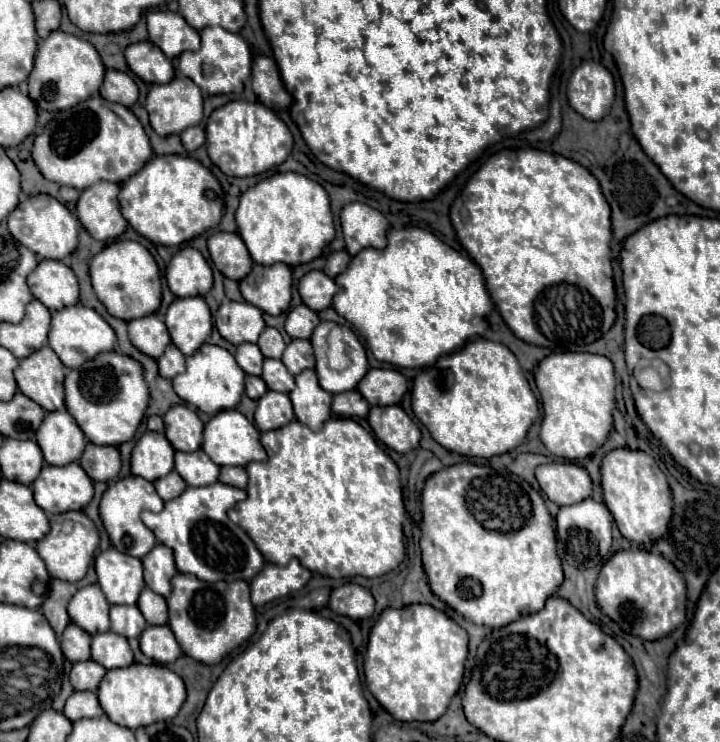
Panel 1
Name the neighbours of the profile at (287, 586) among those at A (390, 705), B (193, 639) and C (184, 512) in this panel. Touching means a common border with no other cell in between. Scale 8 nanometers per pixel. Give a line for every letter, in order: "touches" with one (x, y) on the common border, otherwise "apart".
A: apart
B: touches (249, 596)
C: touches (257, 573)

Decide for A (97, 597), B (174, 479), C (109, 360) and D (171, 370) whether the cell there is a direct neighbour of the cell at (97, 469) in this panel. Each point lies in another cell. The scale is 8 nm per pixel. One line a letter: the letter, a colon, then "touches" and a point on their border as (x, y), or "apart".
A: apart
B: apart
C: touches (102, 444)
D: apart

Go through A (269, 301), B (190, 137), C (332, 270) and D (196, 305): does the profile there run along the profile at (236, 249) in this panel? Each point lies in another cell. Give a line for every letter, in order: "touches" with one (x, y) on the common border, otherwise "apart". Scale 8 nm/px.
A: touches (248, 273)
B: apart
C: apart
D: apart

